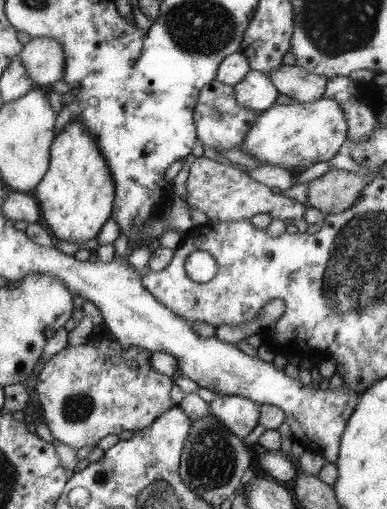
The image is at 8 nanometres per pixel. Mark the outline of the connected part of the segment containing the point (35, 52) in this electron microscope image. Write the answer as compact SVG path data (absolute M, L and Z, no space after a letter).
M52 38L30 39L17 56L26 70L32 88L48 91L51 84L62 78L64 54L62 46Z

